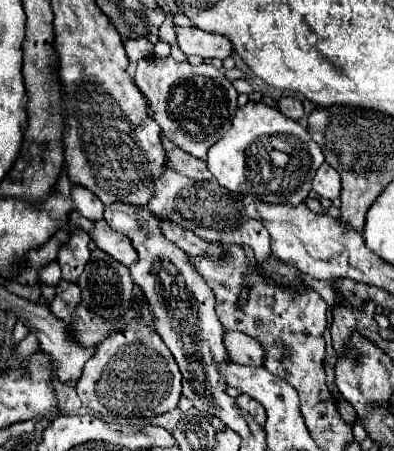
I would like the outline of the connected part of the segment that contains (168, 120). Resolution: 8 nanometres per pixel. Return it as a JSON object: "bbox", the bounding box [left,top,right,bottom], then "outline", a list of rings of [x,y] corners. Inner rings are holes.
{"bbox":[133,57,237,161],"outline":[[[173,57],[141,59],[133,79],[145,95],[155,121],[161,125],[163,137],[189,155],[205,161],[207,149],[223,137],[237,111],[237,91],[233,83],[211,63],[177,63]]]}

